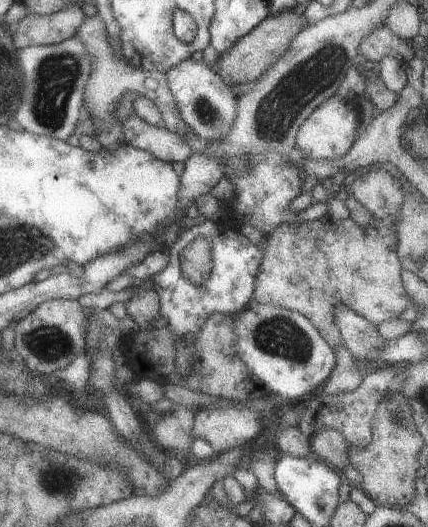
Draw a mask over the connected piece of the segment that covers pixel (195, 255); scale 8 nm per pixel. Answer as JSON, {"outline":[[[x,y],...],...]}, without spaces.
{"outline":[[[194,238],[194,241],[182,250],[180,269],[184,278],[193,284],[202,284],[202,278],[212,270],[208,238]]]}

